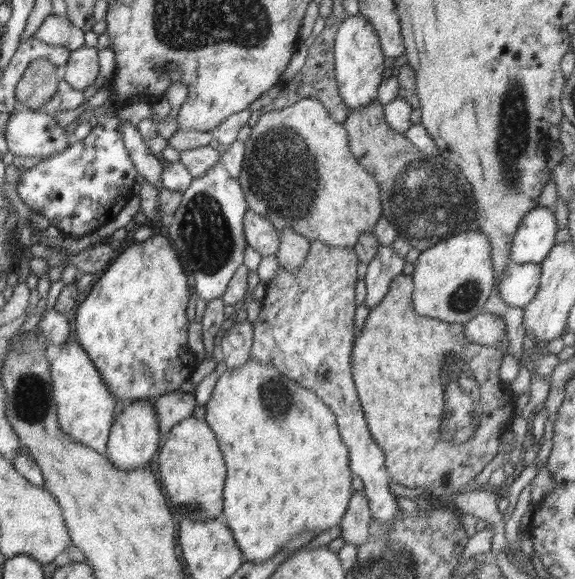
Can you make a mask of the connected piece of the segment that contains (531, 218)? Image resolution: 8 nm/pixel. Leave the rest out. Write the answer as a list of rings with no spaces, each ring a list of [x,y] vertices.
[[[537,205],[518,224],[511,241],[511,261],[519,264],[540,264],[554,247],[554,235],[557,231],[554,213]]]

